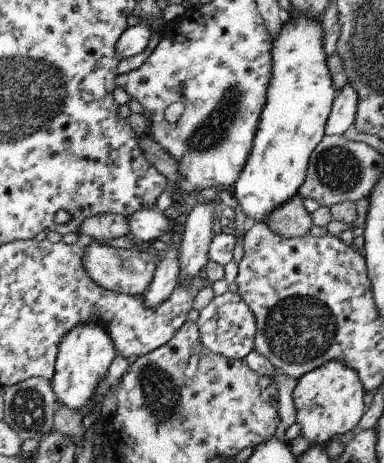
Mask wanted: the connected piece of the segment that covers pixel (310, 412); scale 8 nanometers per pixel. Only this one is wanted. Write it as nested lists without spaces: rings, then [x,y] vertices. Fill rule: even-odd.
[[[341,361],[324,363],[320,368],[302,375],[297,380],[292,395],[297,411],[295,423],[301,426],[301,435],[321,446],[335,435],[345,435],[348,431],[353,431],[365,413],[364,394],[357,372]]]

